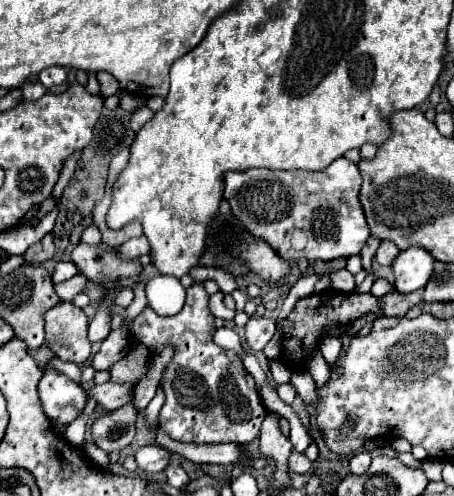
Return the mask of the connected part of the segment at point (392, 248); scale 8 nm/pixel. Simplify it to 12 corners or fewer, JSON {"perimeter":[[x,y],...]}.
{"perimeter":[[381,241],[375,259],[391,265],[399,255],[393,241]]}

